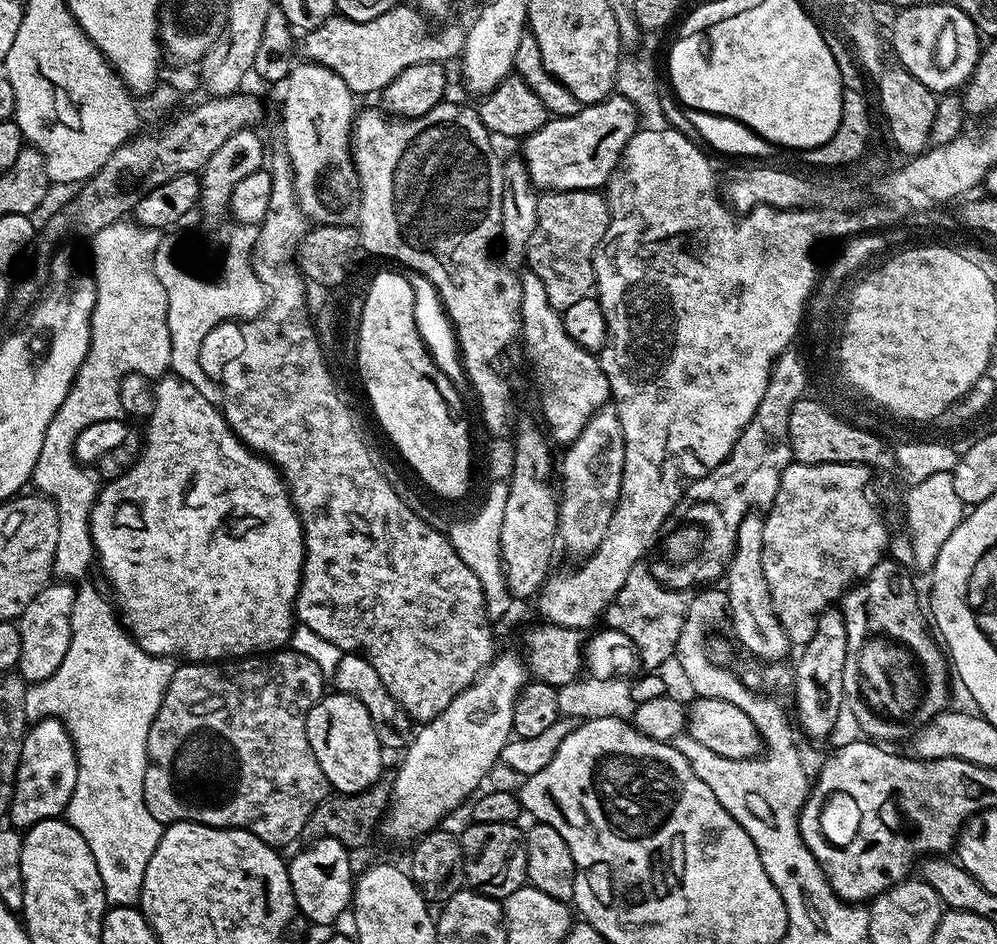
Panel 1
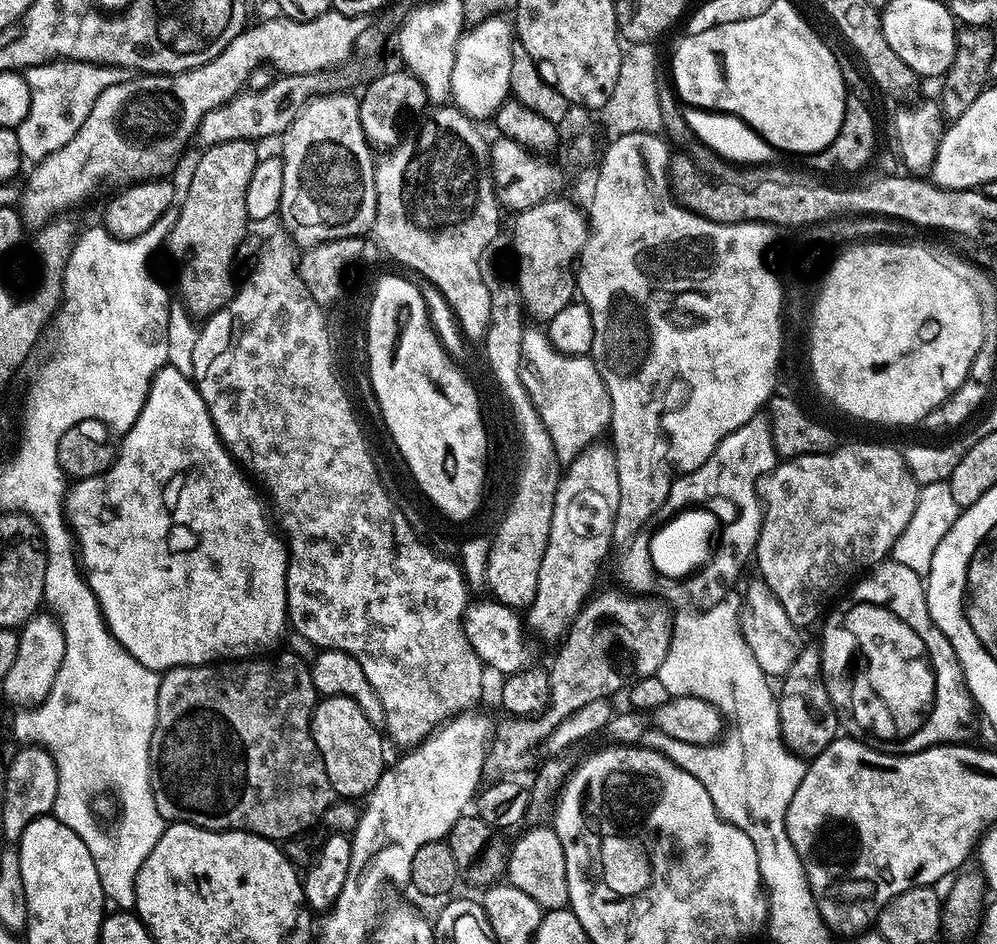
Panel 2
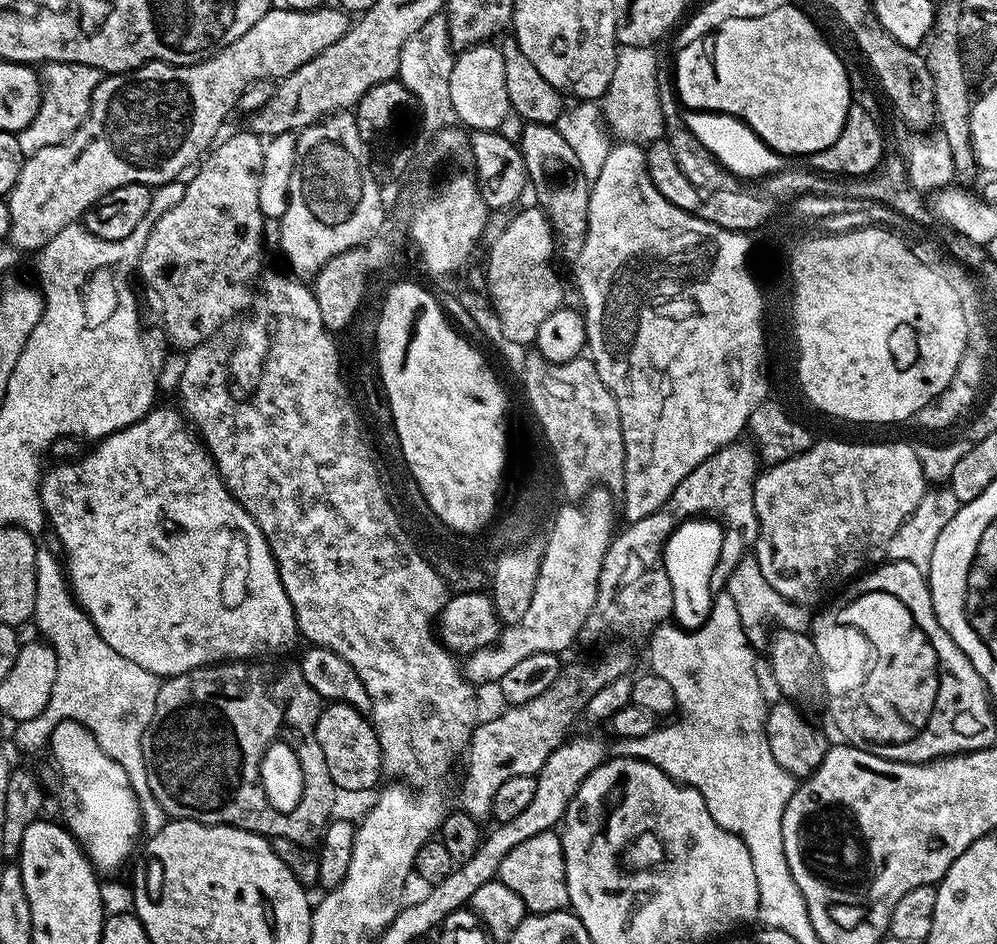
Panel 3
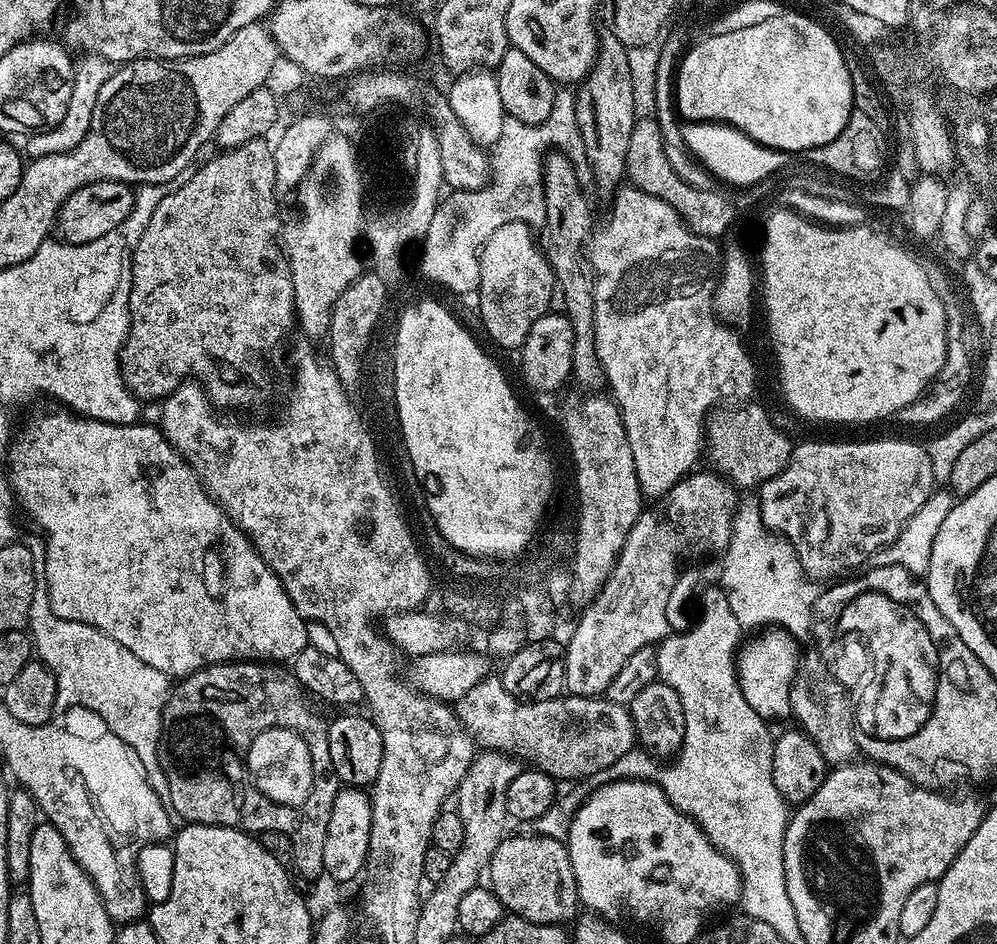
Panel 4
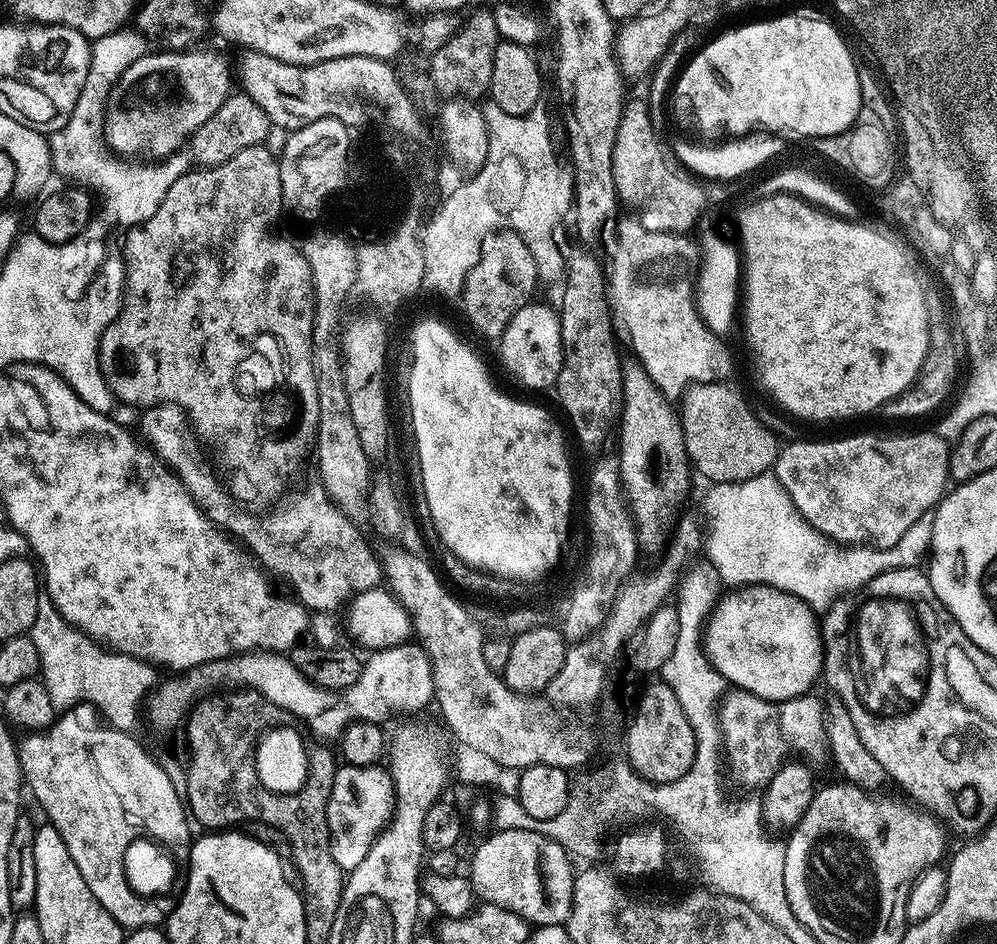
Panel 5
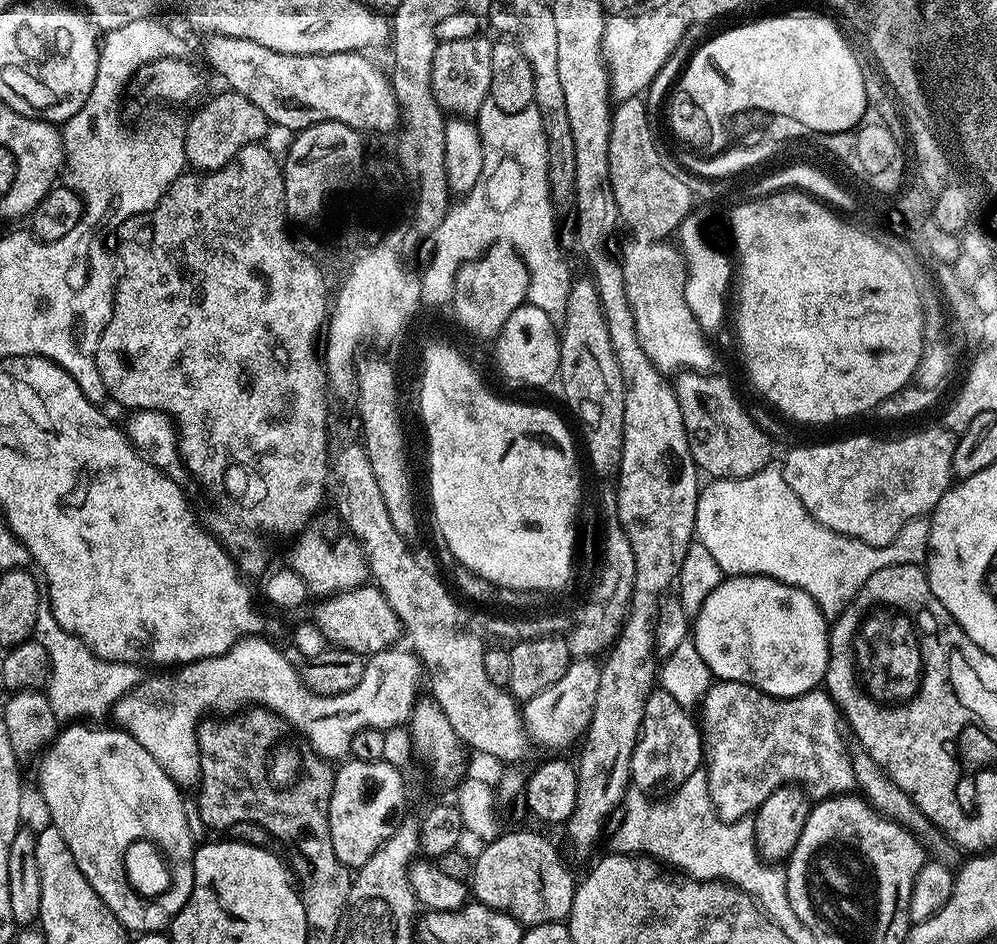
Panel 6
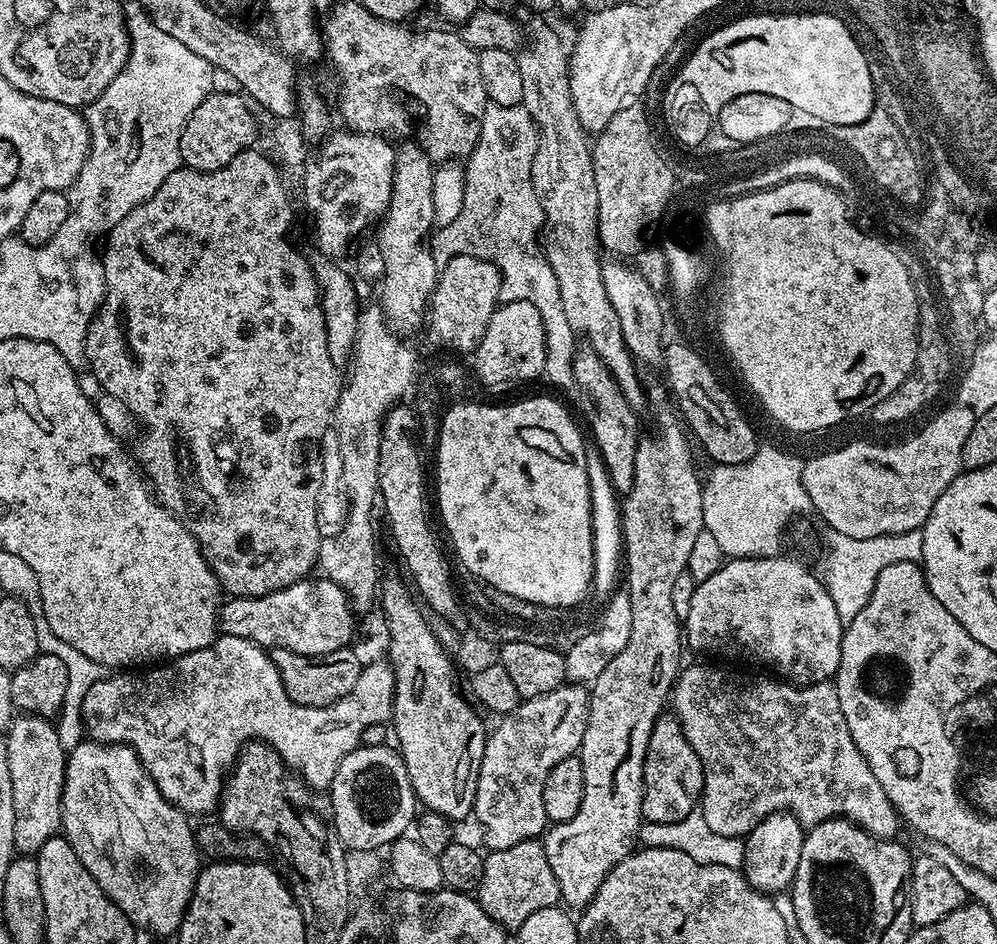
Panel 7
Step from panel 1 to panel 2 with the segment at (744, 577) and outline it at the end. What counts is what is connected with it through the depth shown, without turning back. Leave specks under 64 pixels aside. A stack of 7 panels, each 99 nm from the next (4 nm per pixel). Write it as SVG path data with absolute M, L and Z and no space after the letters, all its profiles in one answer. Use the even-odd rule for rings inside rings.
M753 578L748 585L742 588L742 599L740 601L740 629L762 670L772 678L783 678L794 666L798 654L806 647L805 641L800 641L801 629L786 618L786 610L782 610L782 602L774 598L770 586L759 578Z

